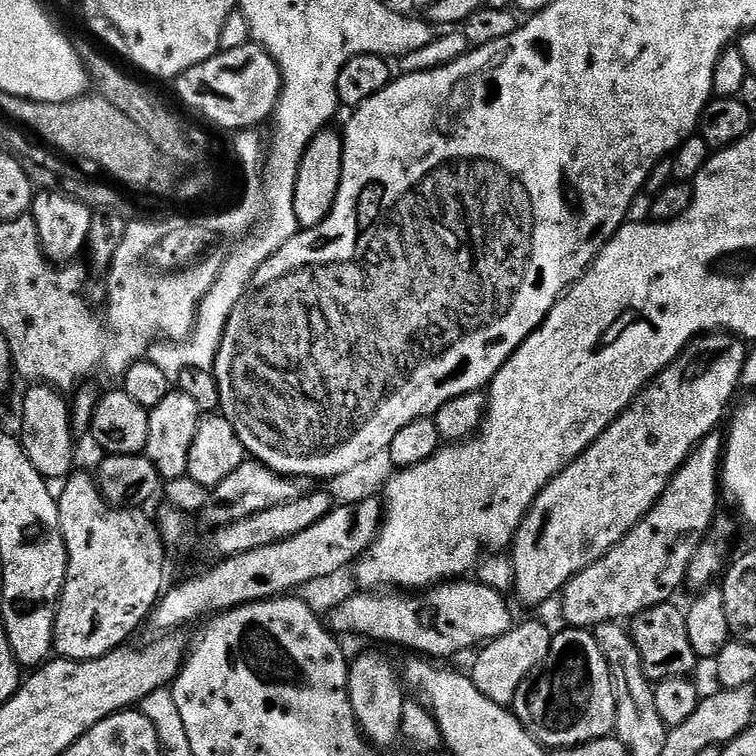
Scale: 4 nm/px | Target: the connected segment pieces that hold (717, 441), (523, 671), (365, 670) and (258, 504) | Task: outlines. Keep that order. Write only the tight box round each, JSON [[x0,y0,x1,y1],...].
[[560,431,725,630],[470,620,553,706],[348,652,406,745],[202,458,313,526]]

